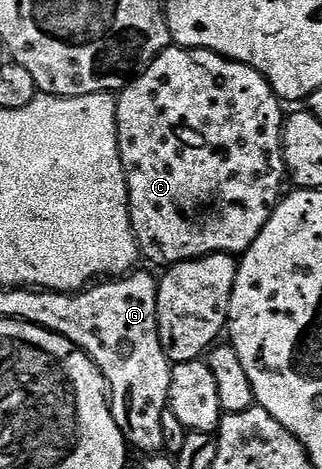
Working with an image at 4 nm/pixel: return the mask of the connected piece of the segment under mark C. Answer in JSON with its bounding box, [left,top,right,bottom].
[115,46,287,266]

